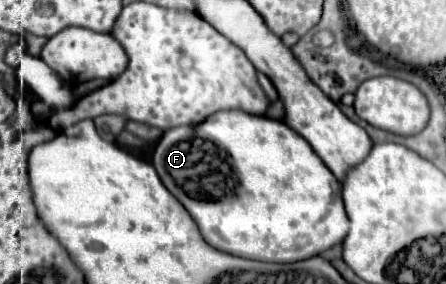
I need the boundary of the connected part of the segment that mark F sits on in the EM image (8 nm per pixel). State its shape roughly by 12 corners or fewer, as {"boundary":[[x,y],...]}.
{"boundary":[[284,121],[168,129],[166,189],[224,253],[290,263],[348,233]]}

